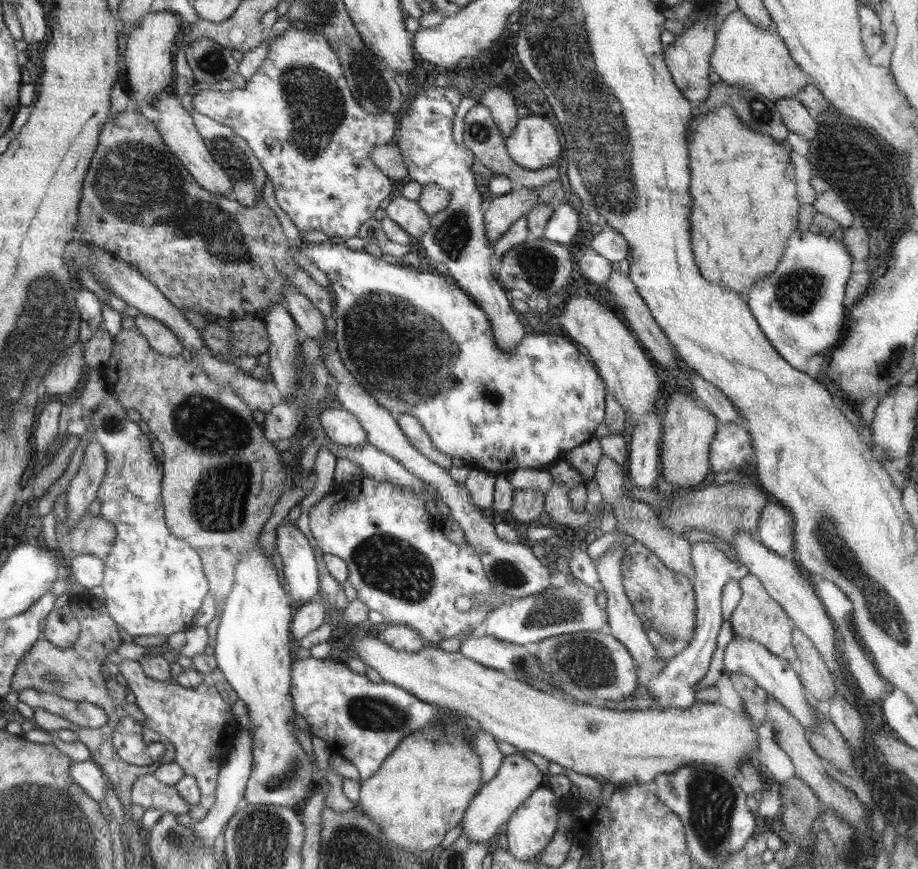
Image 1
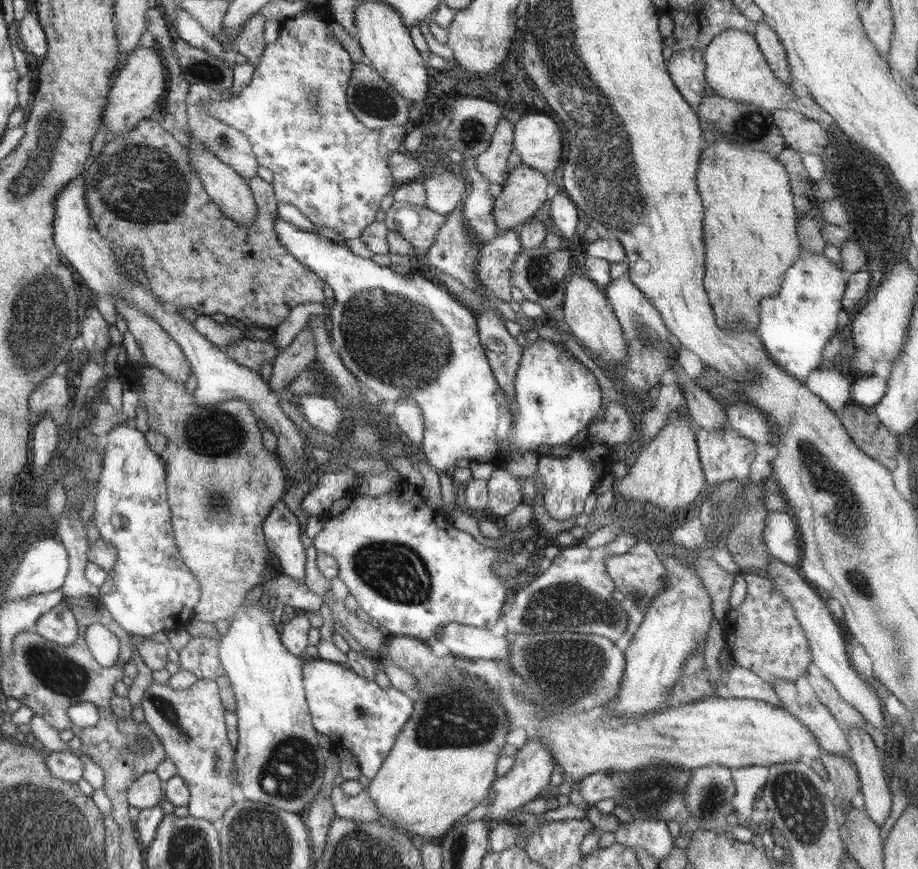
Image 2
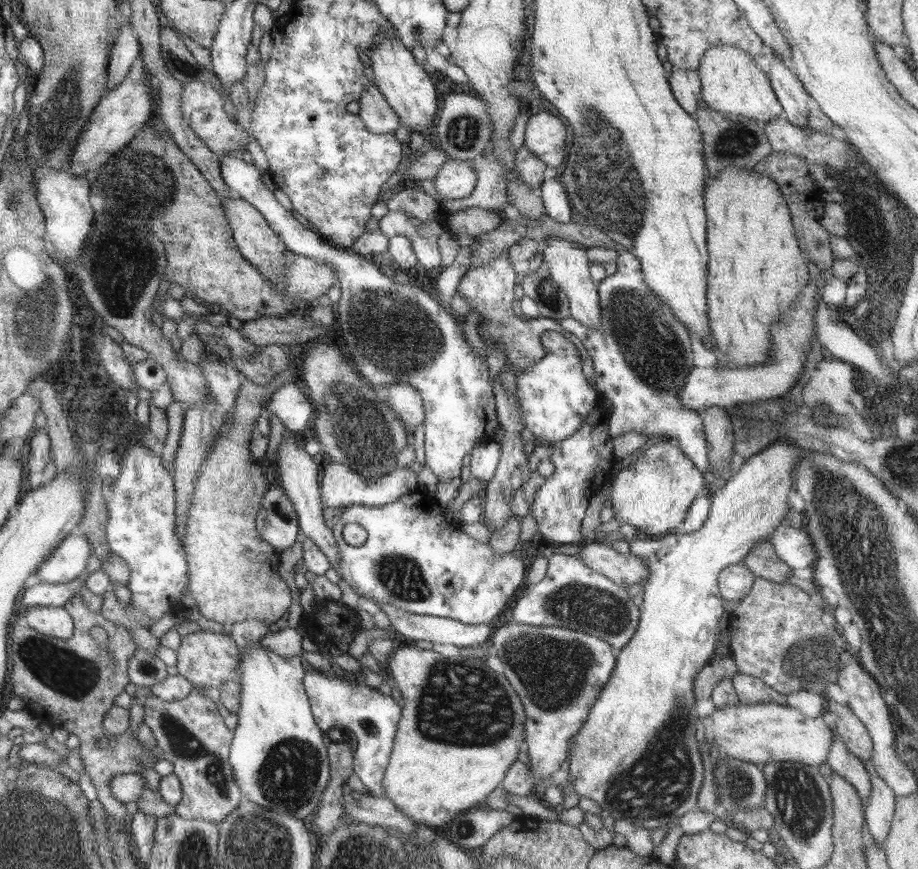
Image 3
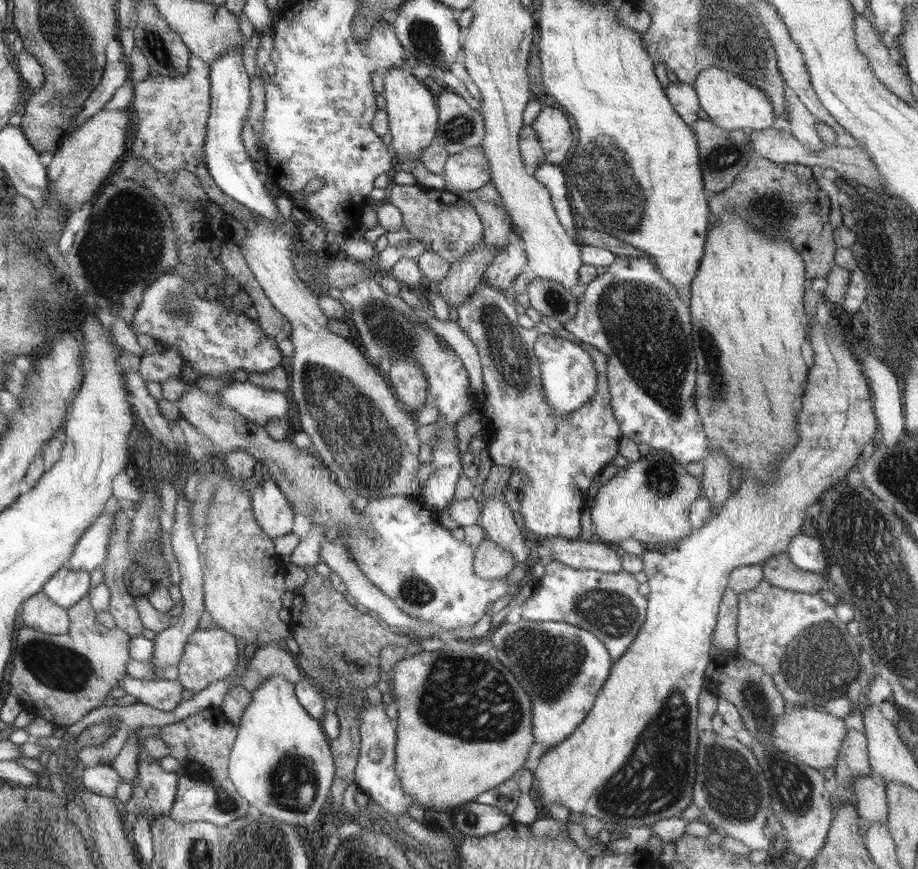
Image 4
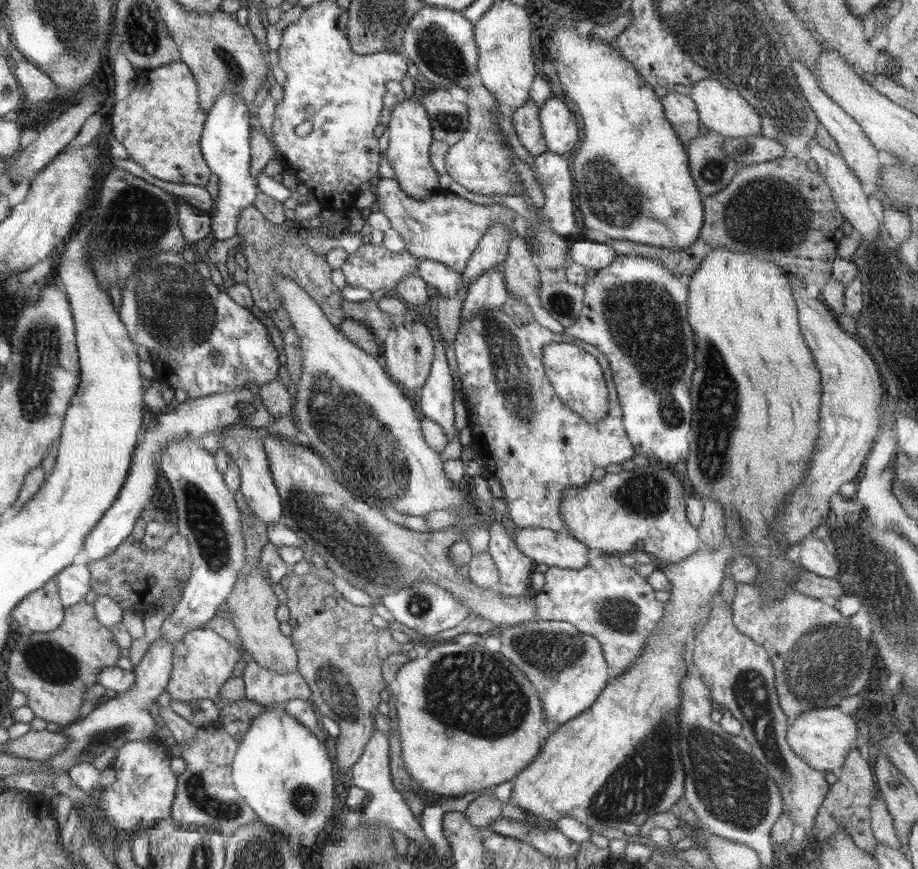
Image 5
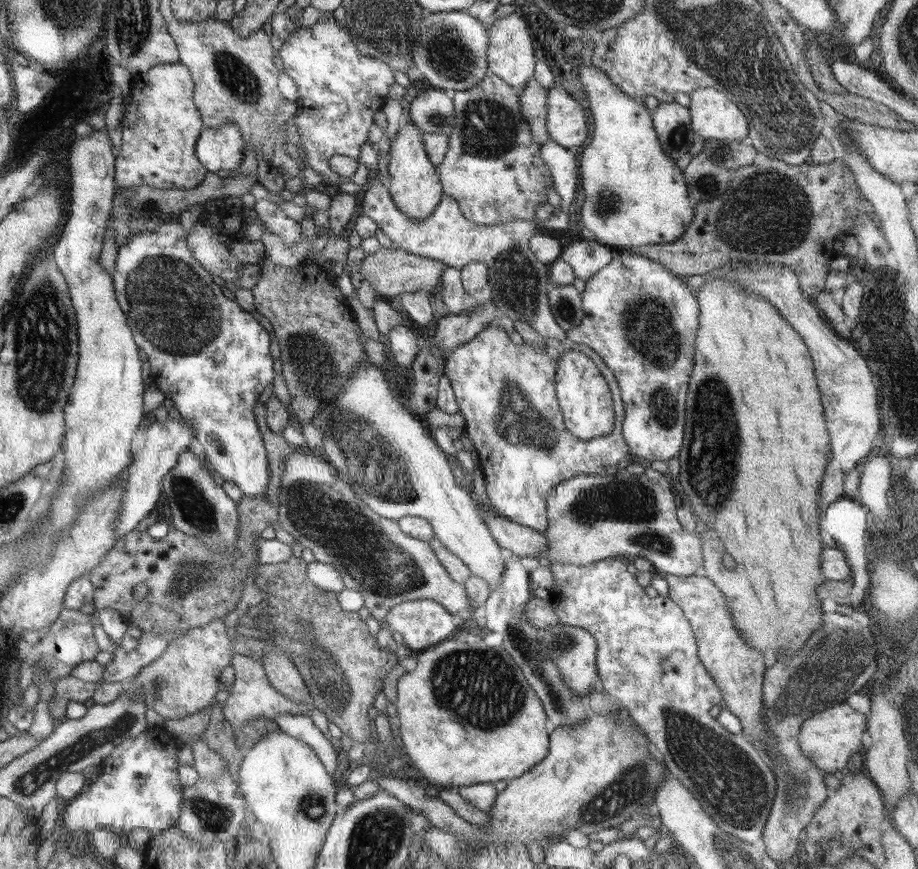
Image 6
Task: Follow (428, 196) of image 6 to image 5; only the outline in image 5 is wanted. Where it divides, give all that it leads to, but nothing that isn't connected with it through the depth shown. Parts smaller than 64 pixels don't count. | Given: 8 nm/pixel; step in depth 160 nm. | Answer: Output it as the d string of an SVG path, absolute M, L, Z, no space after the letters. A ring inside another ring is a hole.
M405 95L399 98L399 103L392 109L390 123L385 134L388 136L389 146L383 152L394 168L394 176L401 185L401 189L409 194L410 198L424 200L441 191L441 174L433 166L429 158L429 149L435 140L433 138L432 119L422 103L414 96L406 99Z

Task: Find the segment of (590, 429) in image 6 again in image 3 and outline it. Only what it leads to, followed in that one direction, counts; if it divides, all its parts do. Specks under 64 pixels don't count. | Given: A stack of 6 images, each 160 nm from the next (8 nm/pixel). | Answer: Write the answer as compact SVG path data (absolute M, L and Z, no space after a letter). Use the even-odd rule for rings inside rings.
M544 330L540 343L545 355L517 375L517 396L525 412L528 430L542 442L568 438L581 426L587 414L600 400L600 391L592 386L583 373L577 346L554 330Z

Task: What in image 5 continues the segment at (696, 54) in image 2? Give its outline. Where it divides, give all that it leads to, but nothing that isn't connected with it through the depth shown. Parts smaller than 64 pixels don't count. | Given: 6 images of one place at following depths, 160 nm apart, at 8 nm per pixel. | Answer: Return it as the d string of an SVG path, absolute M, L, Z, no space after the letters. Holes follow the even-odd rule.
M668 92L661 101L666 120L671 123L680 143L686 148L700 134L696 103L689 96L677 92Z

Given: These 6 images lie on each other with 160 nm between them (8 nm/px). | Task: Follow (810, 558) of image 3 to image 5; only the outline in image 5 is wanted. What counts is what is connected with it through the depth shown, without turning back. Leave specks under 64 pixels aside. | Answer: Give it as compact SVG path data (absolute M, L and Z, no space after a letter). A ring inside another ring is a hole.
M811 534L802 539L798 546L800 555L797 562L800 566L826 578L838 578L842 564L834 554L830 541L819 540Z

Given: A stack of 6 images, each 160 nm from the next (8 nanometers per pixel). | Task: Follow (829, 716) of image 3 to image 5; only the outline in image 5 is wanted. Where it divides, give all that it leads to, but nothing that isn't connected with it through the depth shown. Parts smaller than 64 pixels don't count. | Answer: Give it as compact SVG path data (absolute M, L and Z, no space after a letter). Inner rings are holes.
M879 792L871 804L871 827L879 844L885 844L894 850L901 850L901 842L893 823L893 816L889 813L887 804Z

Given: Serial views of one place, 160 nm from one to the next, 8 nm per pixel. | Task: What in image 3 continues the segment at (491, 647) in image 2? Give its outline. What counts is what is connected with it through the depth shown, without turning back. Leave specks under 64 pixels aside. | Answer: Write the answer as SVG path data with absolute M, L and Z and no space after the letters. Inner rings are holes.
M377 602L390 620L391 630L402 634L413 643L428 640L432 644L454 644L457 647L478 647L480 651L487 645L495 625L464 625L460 622L430 616L410 614L392 606L392 603ZM472 646L472 647L471 647Z

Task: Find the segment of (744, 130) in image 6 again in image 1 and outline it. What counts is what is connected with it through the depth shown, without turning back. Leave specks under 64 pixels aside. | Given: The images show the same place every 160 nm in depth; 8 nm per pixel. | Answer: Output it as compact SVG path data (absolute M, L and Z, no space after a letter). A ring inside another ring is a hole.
M739 9L720 21L711 56L710 67L722 82L743 87L743 90L749 90L767 100L776 101L794 96L810 83L806 73L790 57L784 41L778 37L776 26L774 29L760 29L752 25Z

